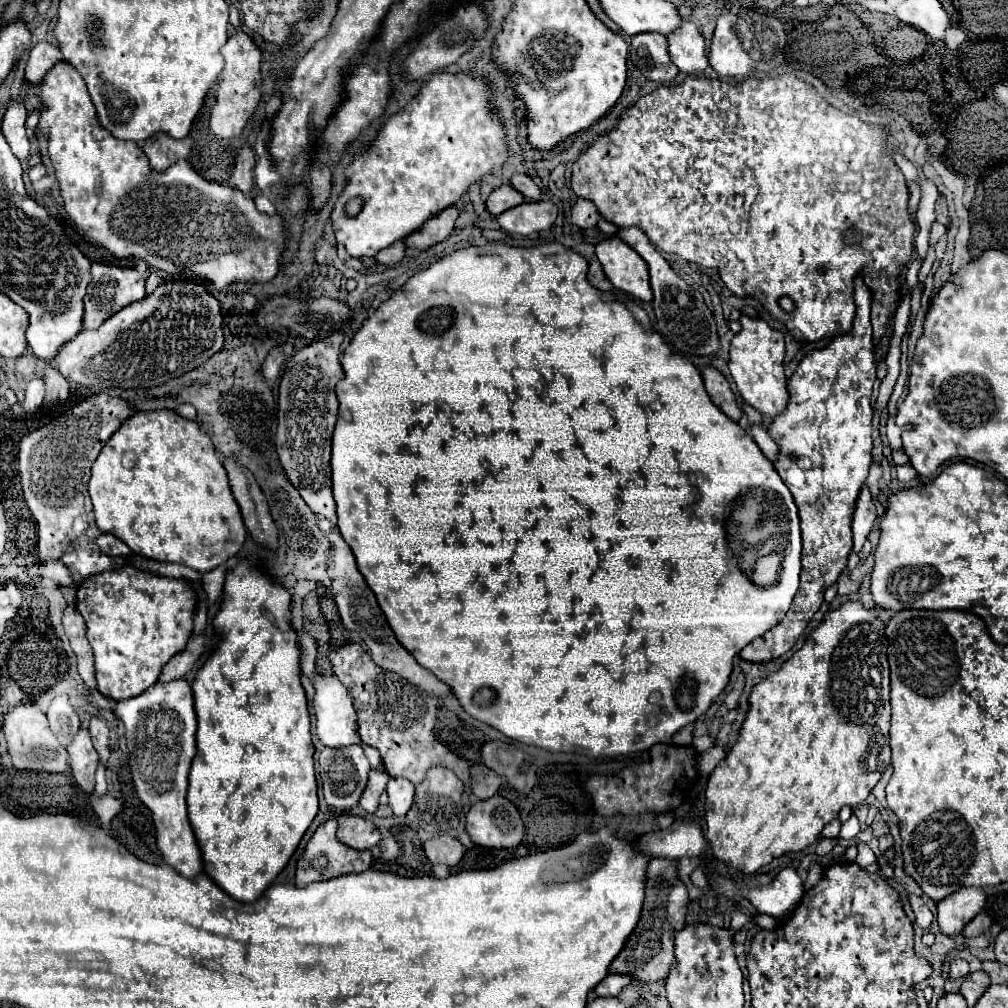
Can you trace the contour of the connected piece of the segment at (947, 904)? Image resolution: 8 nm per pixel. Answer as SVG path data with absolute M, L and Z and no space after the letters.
M960 888L958 892L946 896L938 902L938 926L942 934L960 934L964 924L982 912L986 904L984 890L978 888Z

